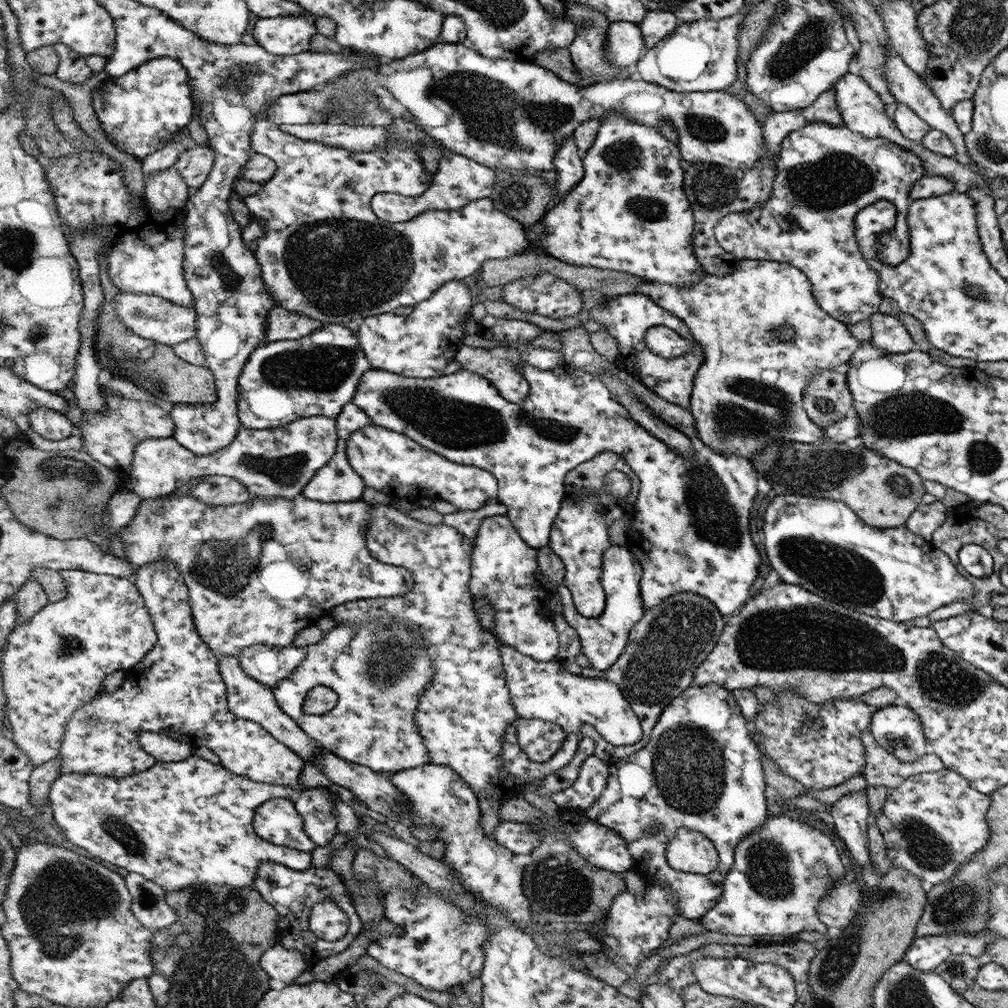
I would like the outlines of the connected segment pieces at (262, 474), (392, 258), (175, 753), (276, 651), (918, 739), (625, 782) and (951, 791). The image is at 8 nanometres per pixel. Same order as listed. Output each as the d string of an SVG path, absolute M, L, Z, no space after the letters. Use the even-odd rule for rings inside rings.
M310 416L262 431L242 426L226 448L208 456L198 456L175 436L143 440L135 452L131 490L144 500L159 498L171 495L191 480L218 475L235 478L248 488L252 498L294 499L318 470L330 462L338 440L338 422L328 416Z
M260 117L251 132L251 150L258 154L271 157L278 165L275 175L267 182L262 184L262 188L254 195L247 196L243 199L244 204L249 208L249 212L254 219L260 219L265 226L265 233L255 243L256 256L263 270L263 280L267 284L268 290L272 297L279 302L279 308L284 308L288 312L298 313L302 316L308 316L314 320L323 321L324 325L346 325L351 320L360 322L361 319L376 316L385 313L393 313L400 306L412 306L424 303L438 291L444 284L452 281L462 281L474 273L481 272L483 264L490 259L506 258L514 255L523 254L532 243L528 241L526 228L520 221L513 217L509 217L507 213L500 212L494 201L488 197L478 199L468 203L460 209L452 210L427 210L421 212L414 219L407 220L403 223L390 223L380 220L375 212L371 209L371 200L375 195L380 193L396 193L402 196L416 198L422 196L430 184L433 182L433 175L428 175L424 171L422 159L423 142L428 140L428 132L412 120L400 118L393 122L389 127L389 142L385 148L379 148L374 152L350 152L348 149L334 148L329 145L322 144L320 141L310 139L301 139L295 137L291 133L285 133L279 128L275 121L269 121L267 118Z
M150 730L142 731L137 739L140 740L141 748L156 757L158 762L187 760L194 756L196 751L190 743Z
M256 644L245 648L237 659L241 661L244 671L272 689L300 667L306 656L305 649L295 645Z
M902 702L874 711L868 730L901 762L914 763L931 751L919 715Z
M692 684L687 689L688 692L684 692L684 696L680 696L680 700L668 708L668 712L663 712L664 716L659 716L660 724L655 724L646 747L626 760L609 766L607 789L592 808L584 811L588 820L612 829L627 840L633 858L630 871L641 878L654 876L662 884L668 884L668 888L672 888L672 896L680 904L681 915L700 920L723 895L728 872L734 868L736 846L766 824L764 818L768 816L768 808L764 798L766 784L762 776L762 754L752 733L746 728L746 718L735 695L730 689L717 684ZM680 828L697 830L712 841L719 856L717 867L712 872L694 874L670 868L666 847Z
M943 769L904 781L891 790L882 811L870 819L883 833L892 864L934 886L948 882L972 855L987 846L990 827L986 813L991 802L990 795L980 793L959 772Z

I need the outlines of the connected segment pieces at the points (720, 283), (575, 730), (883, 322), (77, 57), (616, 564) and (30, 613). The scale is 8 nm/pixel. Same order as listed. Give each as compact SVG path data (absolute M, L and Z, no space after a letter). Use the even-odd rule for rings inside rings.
M743 260L739 261L738 268L734 268L734 272L726 273L726 276L715 276L708 274L707 278L702 280L700 284L694 284L692 288L680 288L680 286L672 286L670 284L660 284L651 281L642 282L642 286L634 293L639 293L650 297L660 309L668 311L668 313L680 317L683 323L690 328L690 333L696 341L701 342L704 347L703 364L699 368L694 380L694 390L691 392L691 406L689 412L695 418L695 429L697 430L697 438L695 441L699 443L711 445L715 449L716 454L728 456L734 454L736 456L747 458L748 460L755 458L761 450L771 442L777 440L790 440L804 444L812 444L824 442L826 429L812 421L808 416L807 410L803 406L803 395L806 393L808 379L816 374L818 370L832 370L838 368L841 364L846 363L856 351L859 350L860 341L851 332L849 325L844 321L832 318L831 314L820 309L819 302L816 301L814 288L810 278L802 270L795 268L795 265L776 262L772 260ZM778 327L792 327L794 331L794 339L792 341L780 341L778 338Z
M500 643L500 649L516 714L524 720L536 719L557 723L566 732L566 740L560 745L558 752L554 753L548 762L538 763L523 752L518 741L518 729L514 725L507 727L506 734L503 735L503 766L511 772L511 776L516 778L520 786L524 787L536 779L546 780L548 776L552 776L552 772L566 768L579 752L583 736L580 730L582 726L595 727L604 740L616 747L631 745L643 738L642 721L619 685L603 677L576 676L575 673L568 672L558 660L534 660L508 644Z
M877 313L869 321L872 330L870 344L876 348L892 354L904 354L916 348L912 333L901 316Z
M61 42L53 44L53 47L60 53L62 64L57 75L62 80L84 84L95 75L86 62L87 56L76 52L76 50Z
M611 546L603 556L603 589L606 592L606 608L599 617L584 617L576 608L569 588L556 587L562 603L562 616L578 633L581 653L588 657L592 669L599 671L610 668L618 662L630 644L631 628L643 618L646 610L640 582L643 578L643 565L627 546Z
M32 578L20 589L15 599L22 621L31 621L52 603L45 586Z

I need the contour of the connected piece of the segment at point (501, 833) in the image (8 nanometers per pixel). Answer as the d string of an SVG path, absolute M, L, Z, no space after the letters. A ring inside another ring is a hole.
M507 821L500 822L491 836L515 854L530 854L542 840L528 824Z

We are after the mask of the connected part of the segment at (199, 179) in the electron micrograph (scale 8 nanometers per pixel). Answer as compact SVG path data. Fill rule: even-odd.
M196 145L193 149L186 151L175 164L195 192L210 178L214 166L215 151L206 145Z

